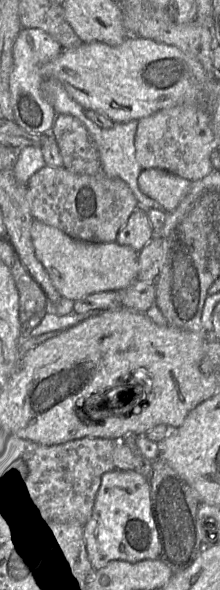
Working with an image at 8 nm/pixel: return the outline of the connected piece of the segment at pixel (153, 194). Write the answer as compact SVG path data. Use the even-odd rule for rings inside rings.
M160 169L142 170L138 177L140 191L158 202L165 212L177 208L190 184L189 180Z

